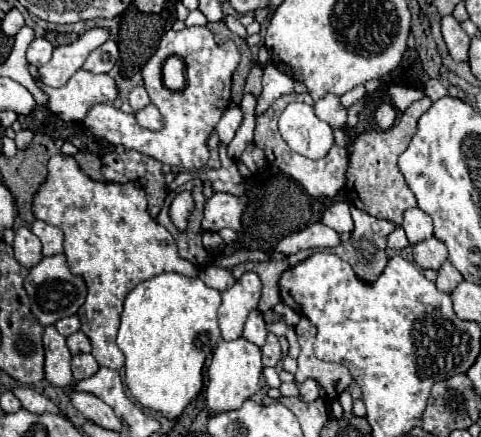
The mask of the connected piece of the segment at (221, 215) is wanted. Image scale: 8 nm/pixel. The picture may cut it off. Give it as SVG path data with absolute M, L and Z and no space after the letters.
M213 193L205 201L203 221L201 221L203 231L219 231L223 227L239 231L245 205L247 205L247 197L235 197L229 193Z

